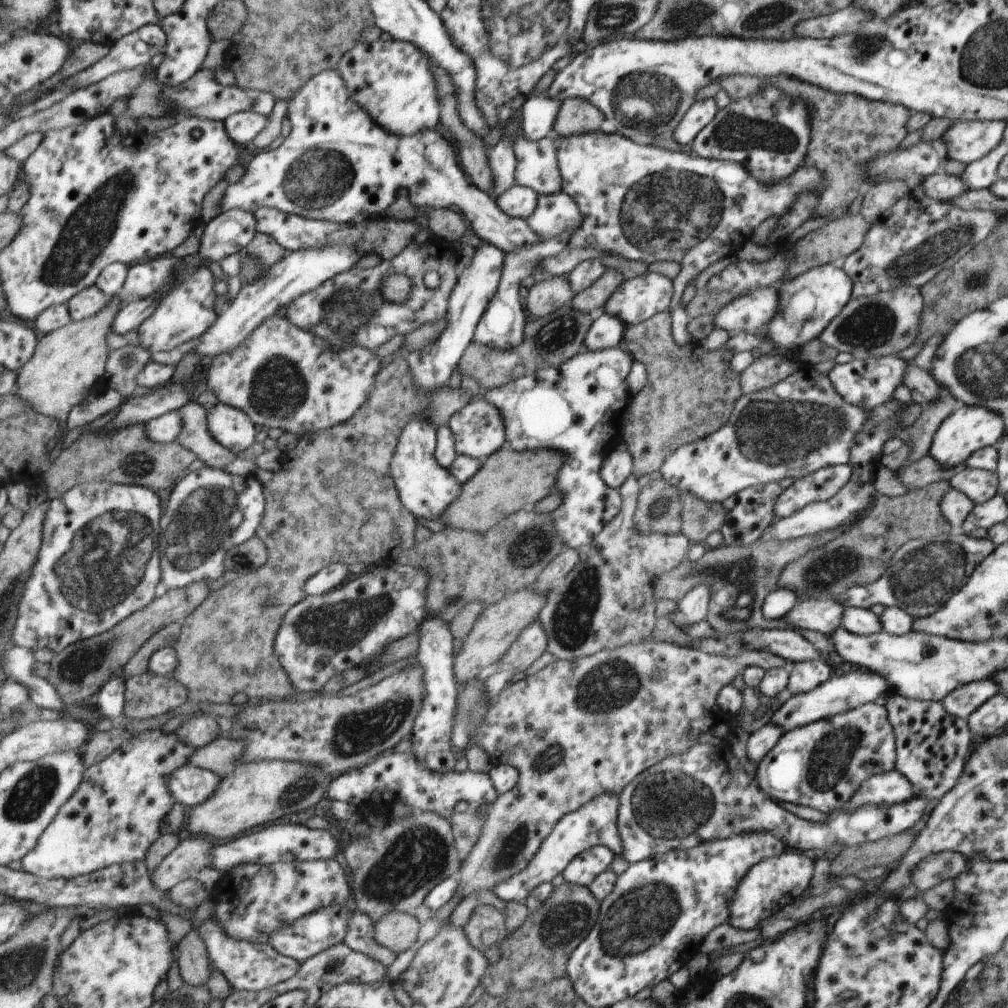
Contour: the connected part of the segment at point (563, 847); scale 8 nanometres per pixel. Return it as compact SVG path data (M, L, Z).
M599 794L578 810L567 812L554 827L553 832L546 841L543 842L541 849L533 858L533 861L520 874L515 874L509 883L500 885L497 895L511 902L525 903L525 898L545 882L550 882L557 874L562 874L563 870L580 853L584 853L593 846L605 846L609 848L615 857L621 857L622 840L618 833L618 796L615 794Z

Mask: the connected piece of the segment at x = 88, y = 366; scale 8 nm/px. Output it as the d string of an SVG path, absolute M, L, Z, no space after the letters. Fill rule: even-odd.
M118 297L109 300L110 303L95 316L81 322L72 321L68 326L41 337L34 358L31 358L30 362L27 362L27 365L18 372L16 393L28 402L30 408L47 417L68 418L75 406L86 401L86 398L92 393L93 386L106 372L110 352L107 346L107 334L113 329L113 322L119 314L120 306L125 305L118 300Z

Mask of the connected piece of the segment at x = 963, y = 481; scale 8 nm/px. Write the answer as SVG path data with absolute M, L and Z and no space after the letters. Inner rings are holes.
M962 466L946 483L954 490L965 494L974 505L990 501L998 493L998 476L995 471Z

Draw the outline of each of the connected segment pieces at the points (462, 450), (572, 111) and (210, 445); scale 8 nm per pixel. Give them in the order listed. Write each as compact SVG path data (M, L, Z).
M484 395L453 414L448 426L455 434L458 455L487 460L507 445L503 416Z
M569 97L560 104L552 130L558 138L567 138L600 131L603 123L605 116L597 107L583 98Z
M189 402L180 409L183 412L183 430L178 442L188 450L194 451L198 459L211 468L221 469L229 466L237 454L219 444L209 432L209 412L197 402Z

